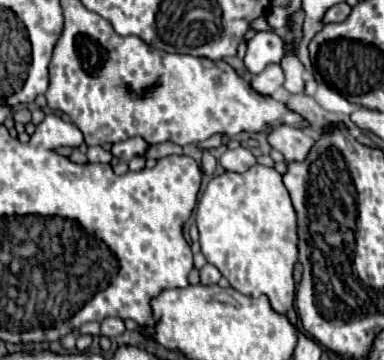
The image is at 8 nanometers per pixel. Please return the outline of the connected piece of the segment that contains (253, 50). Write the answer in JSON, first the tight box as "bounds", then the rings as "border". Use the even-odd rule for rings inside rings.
{"bounds":[245,33,285,75],"border":[[[257,33],[247,41],[245,67],[249,73],[257,75],[267,65],[279,63],[285,57],[285,41],[277,33]]]}

